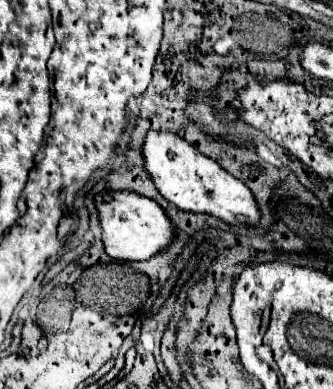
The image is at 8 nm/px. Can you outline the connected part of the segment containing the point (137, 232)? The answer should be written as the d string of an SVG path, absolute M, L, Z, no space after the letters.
M106 191L106 195L108 201L102 201L102 197L96 199L96 209L100 227L104 231L104 251L112 259L146 261L172 243L174 227L156 201L132 191Z

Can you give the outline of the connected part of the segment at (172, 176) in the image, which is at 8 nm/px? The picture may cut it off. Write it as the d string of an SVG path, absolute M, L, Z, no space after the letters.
M148 131L142 143L142 155L144 171L150 175L160 195L176 207L194 213L210 213L228 223L234 223L238 215L244 215L254 225L258 223L260 211L250 189L176 133Z

